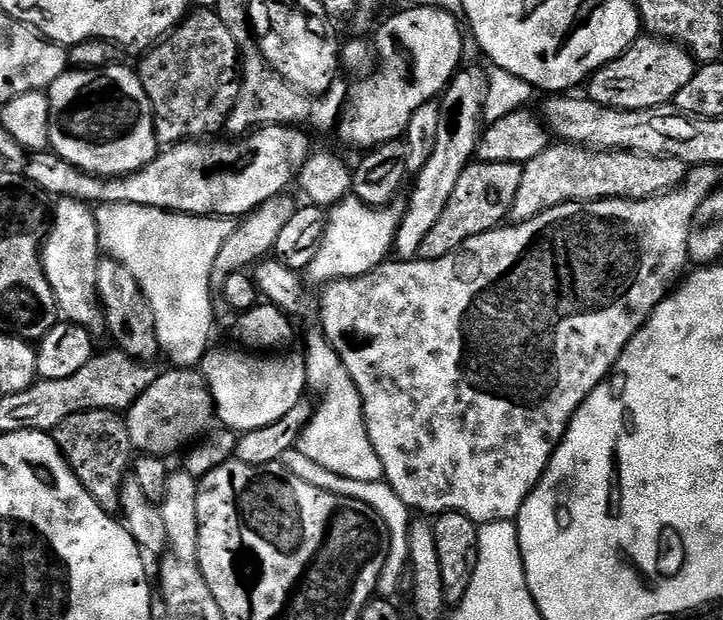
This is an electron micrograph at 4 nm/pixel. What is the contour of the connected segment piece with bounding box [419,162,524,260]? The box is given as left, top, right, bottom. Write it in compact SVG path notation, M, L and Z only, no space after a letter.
M473 162L466 170L462 170L462 178L458 178L458 186L454 186L454 194L450 194L450 202L446 202L446 210L442 210L442 218L438 218L422 241L419 259L437 260L446 258L454 250L458 250L470 238L488 232L491 228L499 228L509 219L514 202L514 194L518 194L518 182L522 182L523 167L506 162Z

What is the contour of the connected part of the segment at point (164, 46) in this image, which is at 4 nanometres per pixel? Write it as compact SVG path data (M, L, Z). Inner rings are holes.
M214 10L196 11L189 11L160 43L152 45L139 57L138 75L146 90L146 98L152 104L156 143L160 146L183 144L189 138L212 138L215 132L223 133L234 106L240 100L242 61L234 38L230 38L230 32Z

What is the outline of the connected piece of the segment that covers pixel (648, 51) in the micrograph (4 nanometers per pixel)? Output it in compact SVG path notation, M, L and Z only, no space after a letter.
M637 38L617 60L593 72L587 81L587 99L620 112L646 110L671 105L678 90L694 78L698 64L687 48L659 38Z

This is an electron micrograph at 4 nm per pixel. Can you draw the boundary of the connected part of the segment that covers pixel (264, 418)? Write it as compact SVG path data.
M209 347L198 365L200 373L204 375L210 386L214 412L223 427L237 434L243 434L250 430L258 430L262 426L270 426L274 422L278 422L278 418L282 418L282 414L290 414L290 410L294 410L294 406L299 400L305 399L308 379L303 355L253 354L247 350L232 348Z

